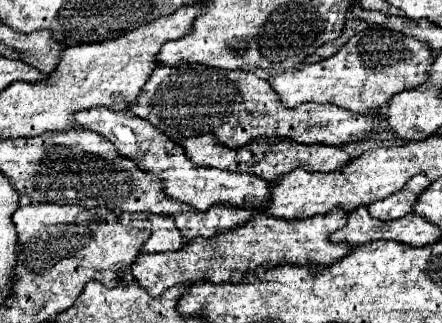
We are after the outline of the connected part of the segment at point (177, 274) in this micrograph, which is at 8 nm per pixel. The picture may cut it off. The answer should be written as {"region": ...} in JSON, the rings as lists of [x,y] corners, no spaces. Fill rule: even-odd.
{"region":[[[334,208],[324,216],[312,216],[304,220],[282,220],[258,212],[252,216],[252,220],[248,220],[248,224],[242,224],[240,228],[234,228],[232,232],[220,232],[220,236],[212,236],[212,240],[204,240],[202,236],[198,236],[196,240],[188,240],[178,252],[142,252],[132,264],[132,274],[138,286],[142,286],[150,296],[158,296],[170,286],[188,284],[196,280],[238,282],[244,278],[246,272],[252,272],[262,264],[312,262],[324,268],[348,254],[348,244],[330,242],[330,234],[344,226],[346,216],[348,214],[340,208]]]}

